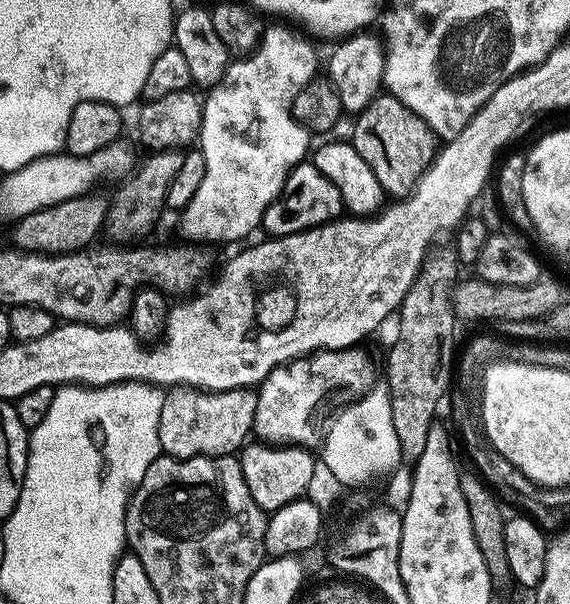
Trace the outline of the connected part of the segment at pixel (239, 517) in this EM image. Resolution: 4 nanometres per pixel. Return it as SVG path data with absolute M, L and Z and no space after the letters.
M226 456L220 460L194 460L191 458L173 458L173 464L167 466L171 470L177 470L175 480L171 482L211 482L211 470L215 470L221 478L221 488L227 498L227 508L229 508L229 520L223 526L217 526L207 540L211 540L213 546L219 544L219 550L229 552L227 556L231 564L237 564L237 552L241 552L239 542L253 544L259 542L259 550L265 550L265 537L267 536L267 524L269 523L266 511L255 504L251 492L247 489L247 480L243 480L243 468L236 457Z

